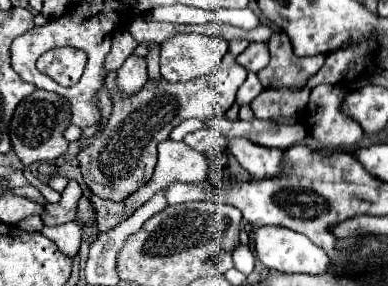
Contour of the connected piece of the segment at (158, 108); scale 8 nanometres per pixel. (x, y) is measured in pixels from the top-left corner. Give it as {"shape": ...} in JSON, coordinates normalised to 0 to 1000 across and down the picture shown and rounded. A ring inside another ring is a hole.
{"shape":[[[585,182],[585,210],[570,217],[570,238],[575,245],[544,266],[503,273],[487,287],[441,294],[415,273],[410,294],[394,294],[384,280],[369,315],[338,343],[296,315],[302,259],[286,252],[276,266],[276,308],[291,329],[291,392],[281,406],[276,448],[240,483],[204,490],[209,524],[198,552],[209,566],[209,601],[229,664],[255,692],[317,706],[327,685],[338,685],[389,629],[405,573],[405,503],[430,490],[436,462],[456,434],[482,413],[528,420],[580,399],[606,357],[606,329],[631,287],[637,245],[611,231],[611,210],[595,182]]]}

